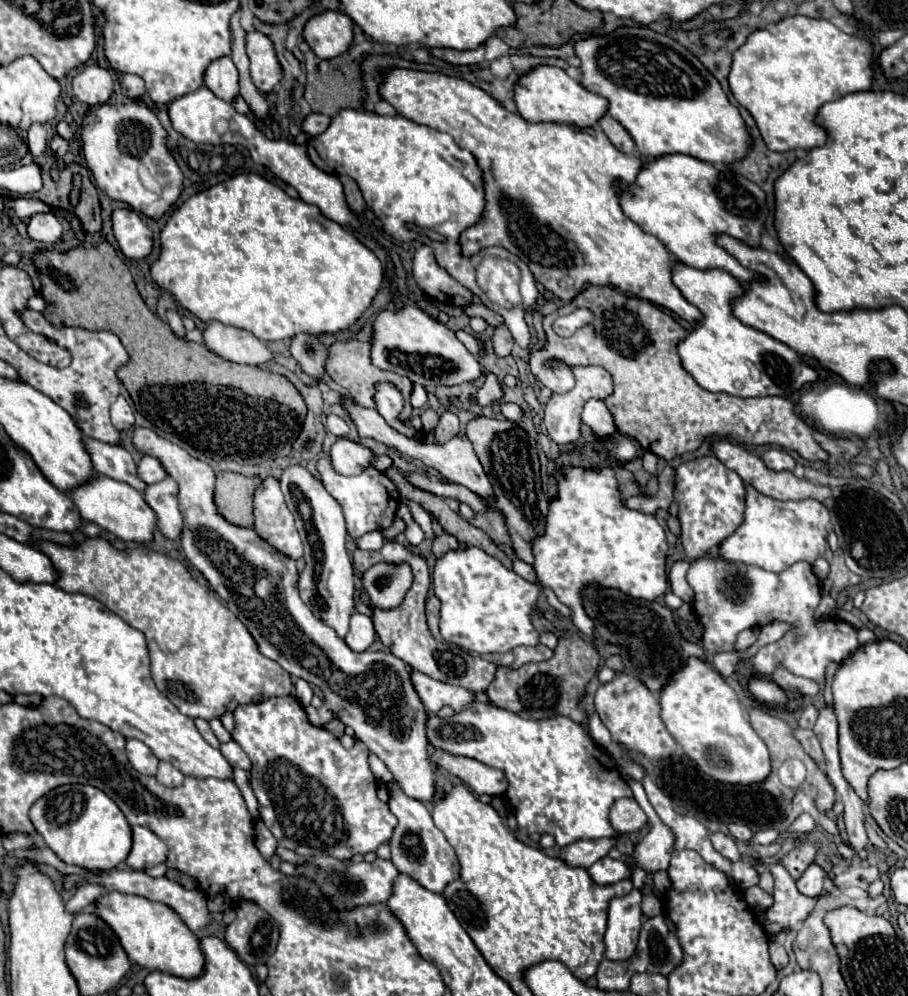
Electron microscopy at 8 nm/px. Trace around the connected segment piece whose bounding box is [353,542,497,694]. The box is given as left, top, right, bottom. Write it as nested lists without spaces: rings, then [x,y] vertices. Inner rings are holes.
[[[385,542],[385,546],[377,552],[367,552],[367,550],[355,550],[353,554],[353,566],[357,570],[367,570],[369,566],[377,564],[377,562],[409,562],[415,574],[413,586],[407,592],[403,604],[395,610],[373,610],[373,624],[375,624],[375,632],[379,634],[381,642],[389,648],[391,654],[395,654],[397,658],[401,658],[403,662],[407,662],[413,670],[427,674],[433,680],[439,682],[447,682],[453,686],[463,686],[471,692],[485,692],[489,688],[489,684],[495,678],[495,670],[497,666],[493,662],[487,662],[483,658],[473,658],[467,650],[461,650],[455,644],[439,644],[425,622],[425,600],[427,600],[427,592],[431,586],[431,574],[427,568],[427,562],[423,556],[409,552],[405,546],[401,546],[399,542]]]

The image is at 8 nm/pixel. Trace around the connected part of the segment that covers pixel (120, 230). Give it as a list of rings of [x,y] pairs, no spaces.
[[[119,208],[111,216],[113,232],[121,252],[131,260],[149,258],[153,250],[153,234],[135,210]]]

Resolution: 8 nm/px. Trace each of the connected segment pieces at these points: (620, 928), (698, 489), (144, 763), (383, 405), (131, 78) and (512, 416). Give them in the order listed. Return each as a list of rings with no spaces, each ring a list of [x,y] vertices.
[[[633,888],[631,894],[623,898],[613,898],[609,904],[609,922],[607,922],[607,932],[605,932],[605,956],[609,960],[629,960],[637,948],[637,936],[641,928],[641,892]]]
[[[713,454],[693,458],[675,468],[675,502],[679,508],[681,542],[689,560],[697,560],[737,530],[745,512],[745,484]]]
[[[127,740],[127,760],[131,762],[131,766],[147,776],[155,776],[157,774],[157,764],[159,760],[155,758],[155,754],[139,740]]]
[[[377,382],[375,384],[375,396],[373,396],[373,400],[375,400],[375,410],[385,418],[385,422],[391,428],[395,428],[397,432],[401,432],[403,436],[409,436],[409,438],[415,438],[417,440],[417,434],[419,432],[415,428],[403,424],[397,418],[399,412],[403,410],[405,400],[403,400],[401,392],[393,384],[389,384],[389,382]]]
[[[125,74],[121,80],[121,88],[123,88],[123,94],[131,100],[137,100],[145,94],[145,82],[135,74]]]
[[[503,404],[503,406],[501,406],[501,414],[503,414],[507,420],[513,420],[513,422],[519,422],[521,416],[523,416],[523,412],[521,412],[521,408],[519,408],[517,404]]]

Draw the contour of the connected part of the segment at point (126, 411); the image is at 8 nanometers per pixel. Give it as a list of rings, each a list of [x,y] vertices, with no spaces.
[[[119,396],[117,402],[111,406],[111,422],[117,430],[131,430],[135,426],[135,416],[131,412],[131,406],[123,396]]]

